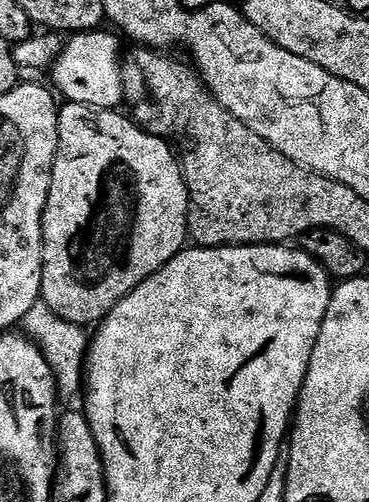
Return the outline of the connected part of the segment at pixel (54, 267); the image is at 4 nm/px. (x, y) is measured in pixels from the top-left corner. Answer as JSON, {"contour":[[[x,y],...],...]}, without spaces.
{"contour":[[[69,102],[58,109],[58,149],[42,219],[41,303],[83,326],[101,324],[136,286],[176,258],[190,235],[190,199],[179,157],[163,137],[142,131],[129,115],[120,113]]]}

